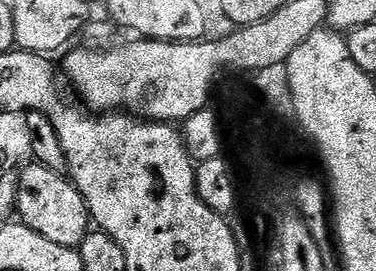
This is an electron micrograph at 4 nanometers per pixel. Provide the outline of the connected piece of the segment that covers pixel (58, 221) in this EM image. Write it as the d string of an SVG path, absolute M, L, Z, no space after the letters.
M29 164L25 171L20 171L16 213L19 218L21 214L20 221L39 232L39 236L47 236L47 240L64 246L80 247L81 241L91 229L89 209L85 207L83 196L65 174L56 174L46 166Z

